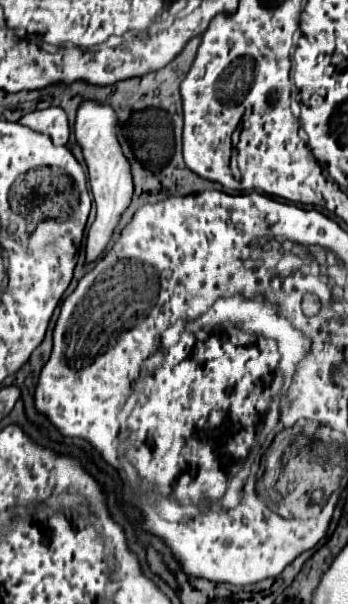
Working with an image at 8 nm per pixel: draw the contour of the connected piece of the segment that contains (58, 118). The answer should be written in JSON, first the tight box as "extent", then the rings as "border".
{"extent":[20,108,70,146],"border":[[[46,108],[26,114],[20,120],[22,126],[28,126],[36,132],[48,134],[56,146],[66,146],[70,138],[70,124],[66,118],[66,112],[62,108]]]}

